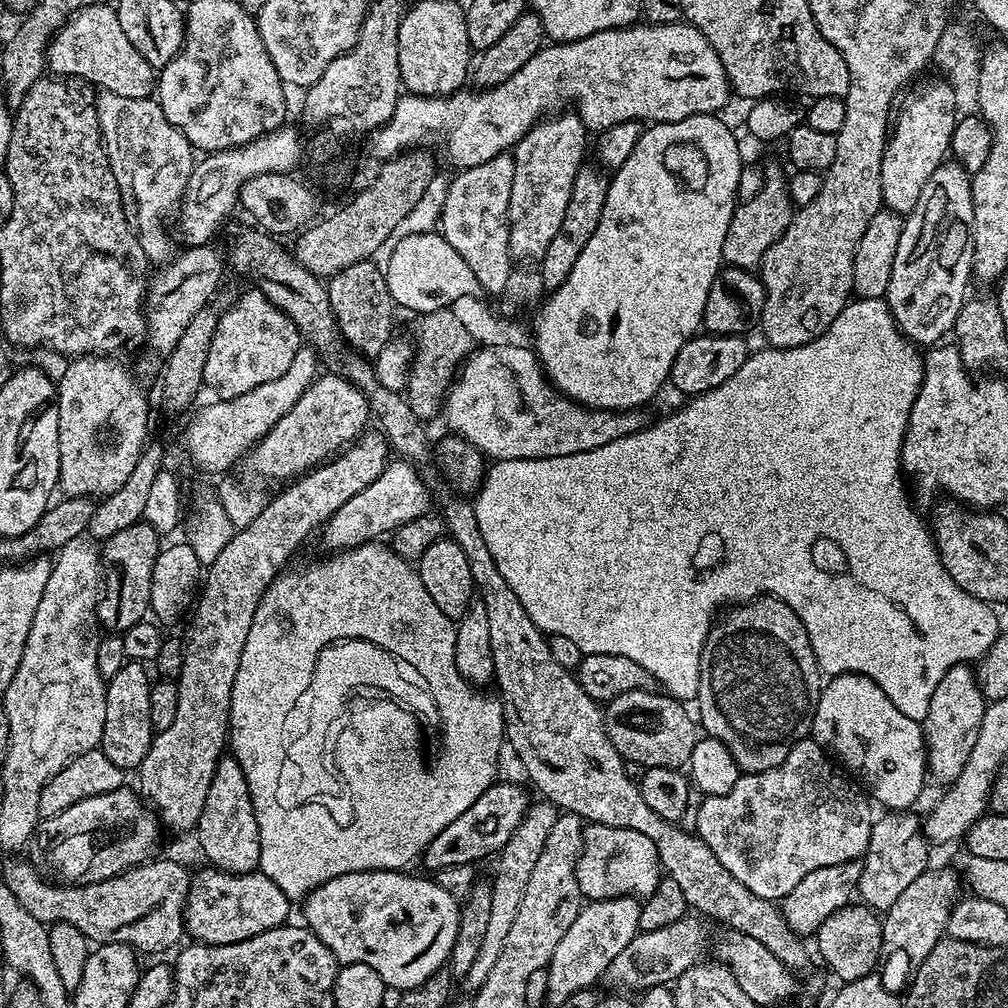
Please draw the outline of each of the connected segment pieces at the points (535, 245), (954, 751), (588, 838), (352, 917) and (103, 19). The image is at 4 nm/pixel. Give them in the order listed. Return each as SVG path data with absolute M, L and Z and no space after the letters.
M572 110L549 115L517 142L511 153L514 182L510 186L508 211L508 249L517 261L524 262L527 256L538 258L546 254L546 246L550 246L554 234L558 234L558 226L562 226L566 206L570 203L574 178L586 160L584 147L587 144L589 147L589 129Z
M967 663L956 664L946 670L942 682L938 682L934 694L930 694L930 710L922 722L931 779L941 780L941 785L947 786L962 774L962 766L966 766L966 758L970 758L970 750L974 750L978 730L982 730L985 707L986 701L975 671Z
M585 823L582 850L576 863L576 877L581 897L589 901L630 895L646 898L654 894L660 884L662 869L658 850L654 842L646 838L646 834L638 834L638 830Z
M374 870L351 872L330 878L315 888L302 901L303 923L328 947L330 954L341 964L374 966L382 974L389 989L411 990L417 988L430 974L441 971L448 963L460 921L460 904L435 879L423 880L420 876L407 876L404 870Z
M104 2L78 10L59 28L48 43L46 64L51 71L52 68L56 71L53 73L57 77L77 76L80 80L97 84L97 89L122 94L122 98L149 99L158 79L150 62L146 62L146 58L142 58L142 54L134 50L130 38L126 38L115 7Z

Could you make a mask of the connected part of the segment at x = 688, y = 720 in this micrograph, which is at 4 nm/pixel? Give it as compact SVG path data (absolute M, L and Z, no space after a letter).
M630 690L630 694L618 694L603 709L606 734L614 742L614 750L629 765L640 764L641 769L683 769L698 739L697 721L684 708L687 707L681 701L660 690Z

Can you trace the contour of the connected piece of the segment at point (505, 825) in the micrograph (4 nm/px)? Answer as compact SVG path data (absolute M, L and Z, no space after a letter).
M503 782L490 785L476 799L474 806L458 814L458 818L454 818L454 822L450 822L450 826L446 826L446 830L442 830L442 834L438 834L434 842L430 842L430 846L422 853L422 861L424 860L425 866L429 868L429 873L441 872L448 866L475 865L476 860L482 859L483 856L488 856L491 852L492 855L499 853L500 849L506 846L506 842L510 842L510 834L518 830L522 818L528 813L529 789L525 788Z

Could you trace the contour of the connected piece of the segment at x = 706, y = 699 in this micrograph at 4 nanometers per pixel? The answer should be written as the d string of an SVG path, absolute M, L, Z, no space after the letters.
M761 594L754 600L747 600L745 604L729 607L708 631L708 637L702 646L702 658L700 659L700 689L695 698L695 703L697 705L700 704L698 724L707 735L718 738L724 743L726 748L730 750L734 762L740 767L741 773L765 772L779 766L786 758L786 754L790 754L792 745L797 744L799 740L805 739L811 733L812 719L814 718L814 710L818 706L821 687L822 673L818 662L814 658L814 650L810 646L810 638L806 634L806 626L802 626L798 614L794 614L794 610L790 606L786 606L786 602L782 602L776 596Z

